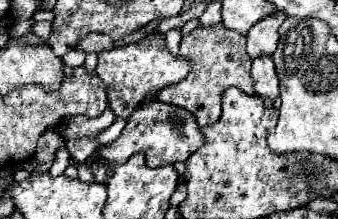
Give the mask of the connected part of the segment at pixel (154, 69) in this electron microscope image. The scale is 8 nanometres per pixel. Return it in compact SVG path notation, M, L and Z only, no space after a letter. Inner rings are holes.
M152 35L130 45L102 51L98 53L98 65L96 65L98 77L110 87L108 105L116 113L116 117L130 117L130 113L144 101L144 97L158 93L166 85L178 83L180 79L186 77L188 71L190 71L188 61L170 55L160 35Z

